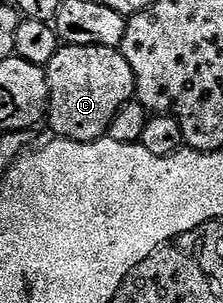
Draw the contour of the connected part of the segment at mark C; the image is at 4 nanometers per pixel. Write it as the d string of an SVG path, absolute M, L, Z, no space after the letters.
M67 46L51 56L47 67L49 79L49 109L47 126L58 138L70 138L72 142L95 142L109 133L111 120L115 120L115 112L123 108L134 97L133 69L131 64L121 55L120 49L111 46Z

